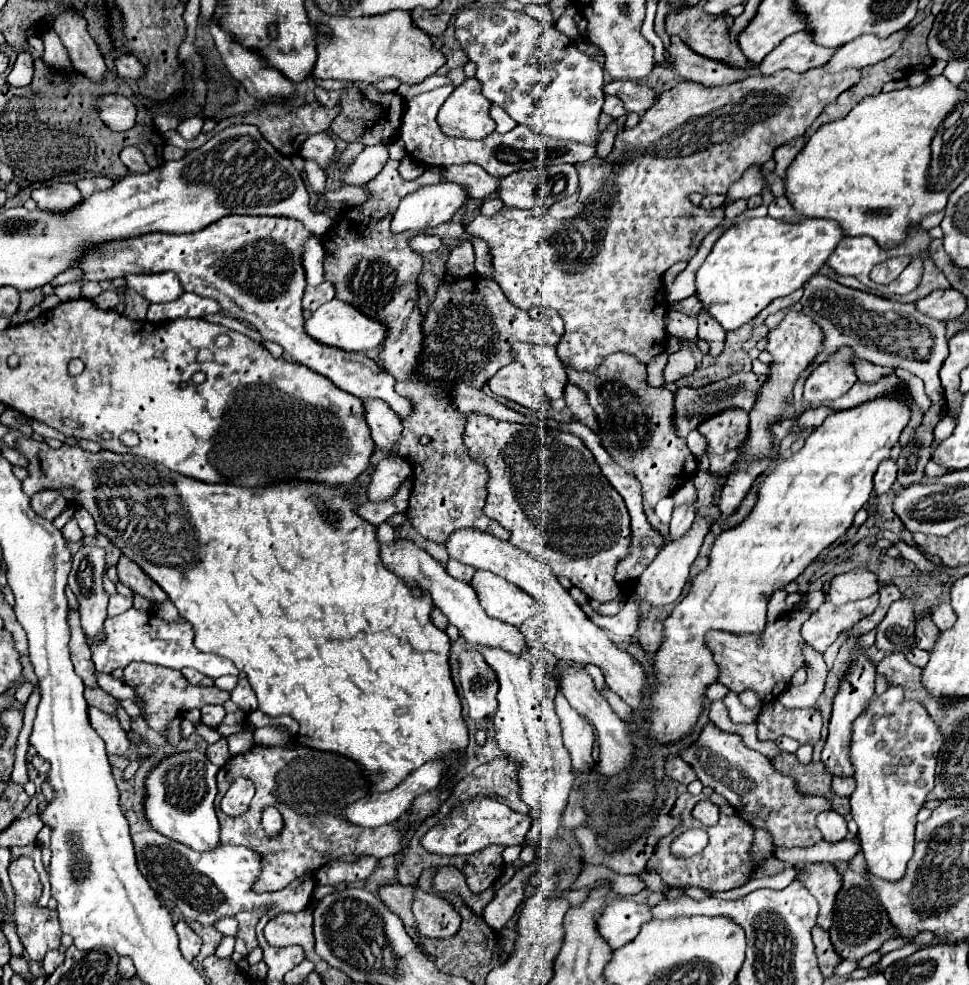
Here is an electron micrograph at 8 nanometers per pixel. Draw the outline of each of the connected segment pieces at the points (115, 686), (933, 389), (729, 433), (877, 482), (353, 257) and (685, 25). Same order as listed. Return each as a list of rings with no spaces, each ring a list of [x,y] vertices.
[[[96,671],[95,676],[97,678],[97,683],[102,690],[118,700],[133,700],[140,708],[141,716],[144,716],[144,702],[130,686],[124,684],[124,682],[122,683],[121,680],[114,679],[111,674],[104,674]]]
[[[812,276],[808,284],[804,284],[804,296],[800,300],[802,312],[810,316],[820,330],[824,332],[824,346],[818,352],[816,360],[804,370],[800,380],[796,380],[793,390],[793,401],[796,406],[803,402],[803,385],[816,364],[822,364],[828,356],[836,354],[840,348],[852,348],[852,356],[886,366],[886,368],[904,368],[910,374],[922,378],[926,386],[928,398],[936,404],[942,400],[942,386],[938,378],[938,370],[948,356],[948,338],[946,324],[934,320],[916,310],[914,304],[902,304],[886,298],[876,298],[868,292],[846,288],[826,276]]]
[[[726,410],[718,416],[704,420],[698,426],[698,432],[706,438],[706,452],[724,454],[738,450],[748,440],[748,414],[740,410]]]
[[[884,460],[884,464],[880,464],[876,476],[874,476],[874,494],[880,496],[884,492],[890,490],[890,486],[896,482],[896,472],[898,472],[898,466],[894,460]]]
[[[388,160],[382,172],[366,184],[368,200],[360,206],[352,206],[340,212],[340,220],[320,236],[320,244],[324,248],[324,278],[332,280],[336,288],[336,298],[348,302],[360,312],[382,320],[388,326],[388,336],[384,338],[384,346],[380,350],[380,360],[384,370],[392,374],[396,380],[412,380],[416,376],[416,360],[420,356],[422,346],[422,314],[418,310],[418,274],[422,270],[422,256],[410,248],[410,240],[422,232],[400,232],[392,234],[390,220],[392,212],[396,212],[398,202],[418,188],[426,184],[436,184],[442,180],[438,168],[426,170],[420,178],[408,182],[398,174],[398,162]]]
[[[692,6],[692,8],[682,8],[680,12],[668,14],[666,16],[666,32],[672,36],[680,36],[696,54],[712,58],[712,60],[720,60],[724,64],[732,64],[734,68],[748,68],[750,62],[744,58],[744,54],[740,52],[736,40],[730,38],[730,30],[728,24],[724,22],[724,18],[712,18],[706,12],[702,12],[700,6]]]

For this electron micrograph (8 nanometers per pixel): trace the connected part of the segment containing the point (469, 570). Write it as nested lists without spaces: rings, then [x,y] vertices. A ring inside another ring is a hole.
[[[448,560],[448,564],[446,564],[446,572],[448,572],[452,578],[456,578],[456,580],[464,580],[466,584],[470,584],[470,582],[472,582],[472,576],[474,576],[474,572],[476,572],[476,568],[466,566],[466,564],[460,564],[458,560]]]

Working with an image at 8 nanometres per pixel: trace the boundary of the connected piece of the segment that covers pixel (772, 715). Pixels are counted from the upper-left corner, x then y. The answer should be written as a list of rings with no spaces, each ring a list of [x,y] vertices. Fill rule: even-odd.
[[[778,700],[766,704],[758,718],[758,740],[776,740],[790,736],[800,744],[816,744],[820,740],[822,716],[816,708],[786,708]]]

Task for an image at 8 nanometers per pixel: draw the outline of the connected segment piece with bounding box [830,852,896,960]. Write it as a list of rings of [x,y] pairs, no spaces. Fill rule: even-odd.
[[[858,852],[848,862],[848,868],[844,872],[844,886],[836,896],[836,912],[834,912],[834,926],[830,930],[830,940],[842,958],[860,960],[866,954],[878,950],[890,938],[896,938],[896,928],[892,928],[888,912],[882,908],[880,898],[868,880],[866,860],[862,852]]]

